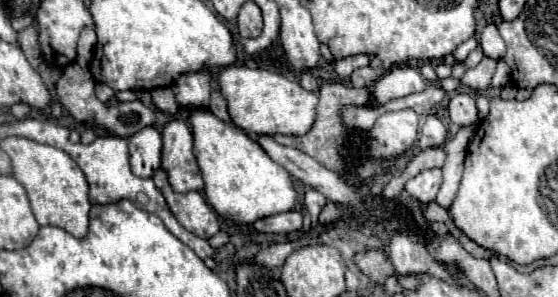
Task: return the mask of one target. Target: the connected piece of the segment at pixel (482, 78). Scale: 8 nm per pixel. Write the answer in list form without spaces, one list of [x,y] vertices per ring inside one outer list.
[[[482,58],[482,62],[476,68],[466,70],[466,74],[462,76],[462,84],[468,88],[474,88],[478,92],[486,92],[490,88],[490,80],[494,76],[494,70],[496,70],[496,60]]]

